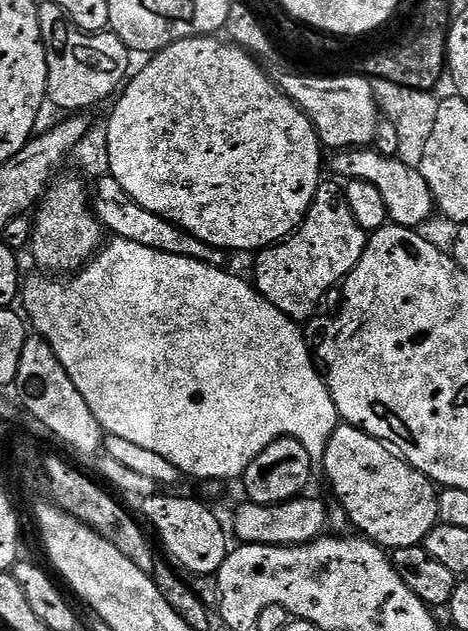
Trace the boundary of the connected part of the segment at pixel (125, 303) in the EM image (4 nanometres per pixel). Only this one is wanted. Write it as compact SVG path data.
M118 238L112 239L110 242L104 243L99 251L79 269L70 278L62 284L59 278L44 278L42 275L26 277L25 283L21 288L21 305L22 311L25 313L26 319L29 321L30 327L34 329L38 335L49 342L49 346L53 350L53 354L57 354L57 358L61 362L61 366L65 366L65 374L69 374L69 378L73 378L73 386L77 386L77 390L81 390L81 398L85 398L85 402L89 402L89 410L93 410L93 418L97 418L97 422L103 427L107 436L116 436L117 438L125 438L128 442L133 442L136 446L142 446L144 450L153 450L153 454L161 454L161 458L165 458L165 462L169 462L173 466L177 466L177 470L184 477L196 476L199 482L206 480L222 480L230 482L231 479L240 479L243 472L248 468L249 462L253 462L258 454L264 452L267 445L271 445L274 441L281 439L291 439L299 442L305 447L306 453L313 464L322 463L325 454L325 448L329 444L337 428L341 423L339 411L336 403L333 402L331 391L327 388L326 379L322 376L320 369L317 367L314 355L309 352L307 342L300 330L302 328L296 321L293 321L285 315L281 310L277 310L271 303L266 300L260 292L255 289L254 283L242 280L239 276L234 276L231 272L226 272L226 267L217 264L206 264L200 260L193 258L181 258L177 254L165 254L161 250L149 250L149 246L141 246L138 242L129 242Z

